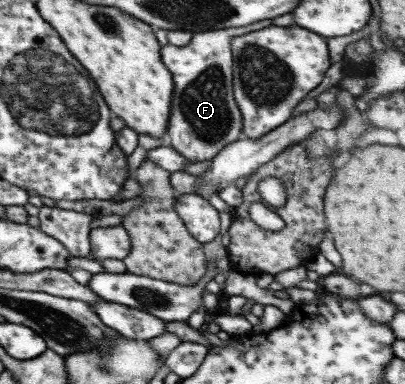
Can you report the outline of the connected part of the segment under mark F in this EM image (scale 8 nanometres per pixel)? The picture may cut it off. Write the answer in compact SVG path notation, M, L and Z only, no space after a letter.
M270 20L250 24L246 28L228 28L192 33L189 43L176 47L166 43L160 47L162 64L171 74L173 93L170 114L164 134L167 143L191 163L210 161L229 142L242 138L241 112L233 99L230 39L270 26Z

